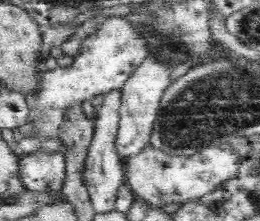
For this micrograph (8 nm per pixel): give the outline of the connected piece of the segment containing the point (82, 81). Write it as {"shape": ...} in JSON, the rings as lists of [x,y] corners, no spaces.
{"shape":[[[111,16],[103,21],[93,35],[83,35],[80,50],[71,64],[64,68],[47,69],[43,75],[43,88],[36,95],[27,96],[27,102],[35,109],[63,109],[78,106],[100,94],[121,90],[148,55],[145,37],[133,32],[132,22],[127,17]]]}

